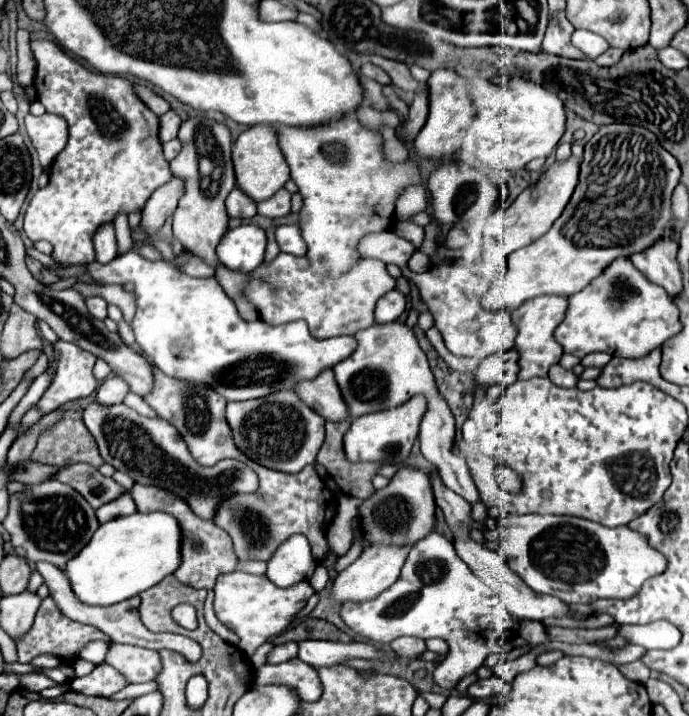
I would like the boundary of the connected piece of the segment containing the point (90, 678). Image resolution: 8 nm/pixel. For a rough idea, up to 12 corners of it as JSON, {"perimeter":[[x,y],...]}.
{"perimeter":[[108,664],[88,676],[74,678],[70,688],[80,694],[104,696],[122,690],[126,678]]}

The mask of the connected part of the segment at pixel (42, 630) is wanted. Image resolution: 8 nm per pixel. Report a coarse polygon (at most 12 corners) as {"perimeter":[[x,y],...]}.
{"perimeter":[[42,600],[30,632],[16,642],[18,662],[44,652],[76,658],[86,642],[108,640]]}

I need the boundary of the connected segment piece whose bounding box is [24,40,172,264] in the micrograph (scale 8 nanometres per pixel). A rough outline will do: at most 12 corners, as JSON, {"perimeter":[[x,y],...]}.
{"perimeter":[[34,40],[36,98],[68,122],[24,232],[56,262],[172,178],[126,76]]}

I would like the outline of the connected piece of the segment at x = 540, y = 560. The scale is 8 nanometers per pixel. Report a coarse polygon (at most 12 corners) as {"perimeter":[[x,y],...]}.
{"perimeter":[[504,516],[502,556],[566,604],[632,598],[666,558],[628,526]]}

